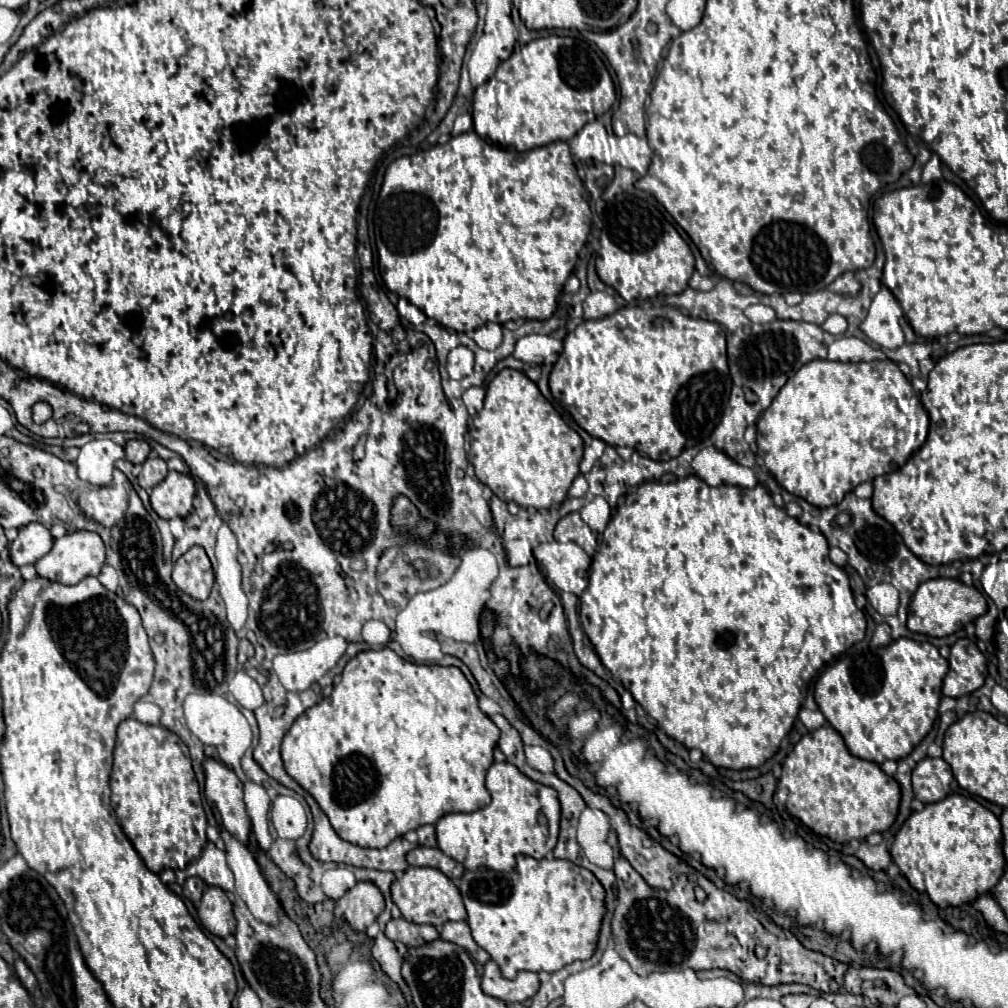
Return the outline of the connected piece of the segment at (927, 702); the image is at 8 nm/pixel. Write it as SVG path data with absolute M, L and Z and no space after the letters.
M898 638L888 646L866 648L860 652L850 650L842 654L832 666L828 666L814 686L814 698L826 720L840 732L848 750L876 764L884 760L900 760L908 756L914 746L932 730L938 716L938 704L942 698L942 680L948 672L948 660L940 656L938 648L930 642L914 642L910 638Z

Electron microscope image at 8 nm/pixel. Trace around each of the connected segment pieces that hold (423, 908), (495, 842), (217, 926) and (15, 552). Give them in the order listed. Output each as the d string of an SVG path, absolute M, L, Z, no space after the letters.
M408 866L400 878L394 878L390 886L390 894L394 904L400 908L402 916L416 924L432 924L442 926L448 920L464 920L464 904L458 888L452 884L448 876L444 876L436 868L420 868L420 866Z
M494 762L486 774L492 802L476 812L450 812L436 822L438 848L466 870L512 870L516 854L544 858L556 846L560 826L558 792L522 774L514 764Z
M210 886L198 906L198 918L202 926L220 938L226 938L236 932L236 920L232 914L232 902L228 900L222 888Z
M28 524L18 530L18 538L8 546L10 558L16 566L36 564L42 556L50 552L54 544L54 538L50 536L50 530L44 524Z

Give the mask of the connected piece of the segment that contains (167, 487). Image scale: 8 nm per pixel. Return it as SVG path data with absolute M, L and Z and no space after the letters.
M168 472L168 476L152 488L150 504L160 518L184 518L192 512L192 500L196 494L194 480L188 474Z

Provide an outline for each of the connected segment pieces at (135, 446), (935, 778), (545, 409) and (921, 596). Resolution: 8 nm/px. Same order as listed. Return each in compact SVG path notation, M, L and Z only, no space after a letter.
M132 438L132 440L128 440L126 446L124 446L124 450L126 450L126 458L128 458L132 464L142 464L142 462L148 458L148 454L150 454L150 446L148 446L148 442L142 440L142 438Z
M922 758L912 770L914 796L924 802L940 802L948 796L954 776L950 766L942 758Z
M504 368L494 376L494 380L486 388L482 410L472 416L468 434L470 434L468 460L474 466L476 478L504 502L516 502L522 508L536 508L536 510L550 508L552 504L560 504L566 500L572 480L580 474L580 460L584 450L580 434L560 418L554 406L542 396L538 386L518 370Z
M934 578L916 590L908 608L908 628L926 636L948 636L982 616L986 608L986 598L974 586L966 586L956 578Z

